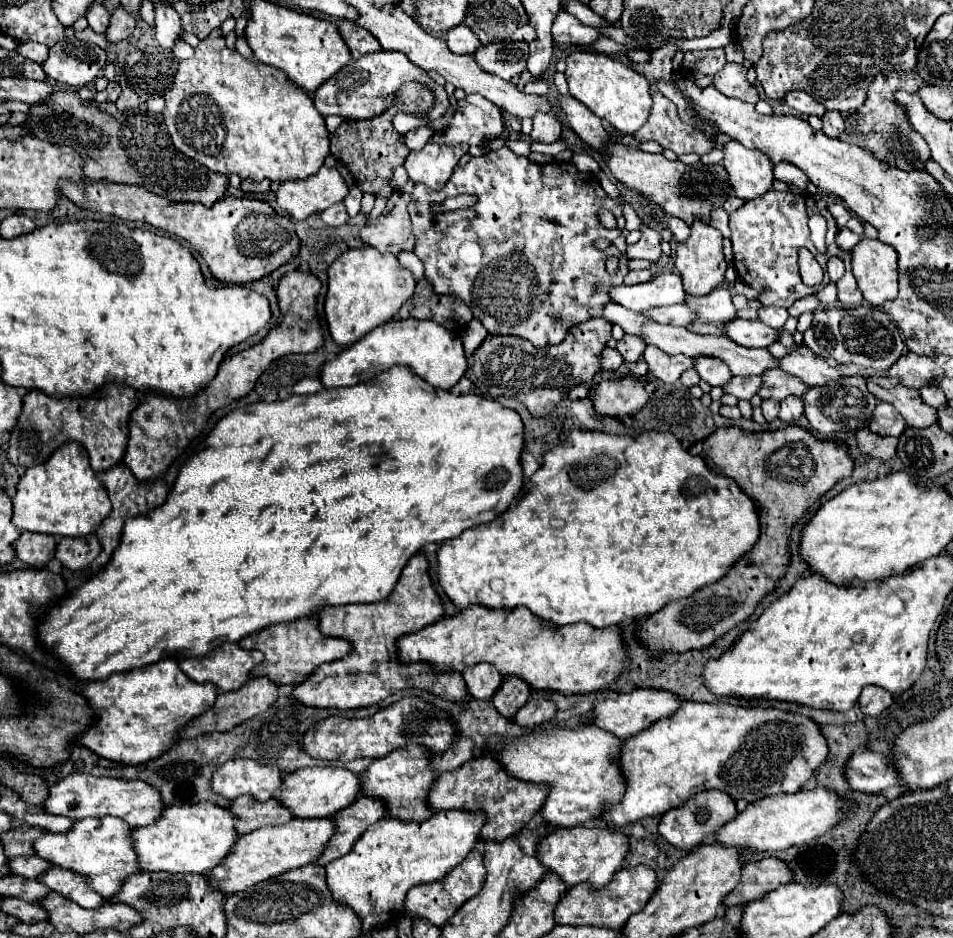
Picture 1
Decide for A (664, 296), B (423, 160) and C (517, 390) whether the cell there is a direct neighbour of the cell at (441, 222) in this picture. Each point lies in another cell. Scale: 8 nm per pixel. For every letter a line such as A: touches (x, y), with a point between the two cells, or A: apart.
A: touches (614, 288)
B: touches (441, 187)
C: touches (549, 345)

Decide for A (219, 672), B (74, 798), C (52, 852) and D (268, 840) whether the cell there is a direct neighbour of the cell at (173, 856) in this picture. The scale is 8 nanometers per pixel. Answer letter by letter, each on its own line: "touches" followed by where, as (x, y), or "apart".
A: apart
B: touches (152, 822)
C: touches (135, 850)
D: touches (225, 857)

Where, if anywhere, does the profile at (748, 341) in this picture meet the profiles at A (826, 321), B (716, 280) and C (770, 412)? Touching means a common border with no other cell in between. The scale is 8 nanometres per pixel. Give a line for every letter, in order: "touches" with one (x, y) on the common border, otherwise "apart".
A: apart
B: apart
C: apart

